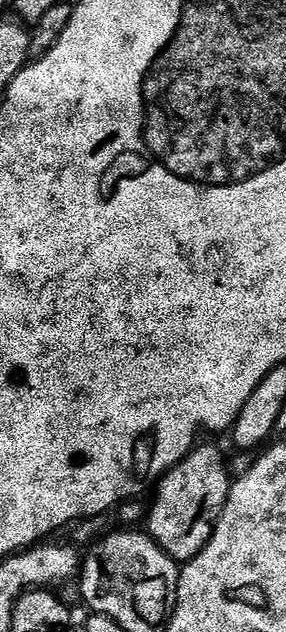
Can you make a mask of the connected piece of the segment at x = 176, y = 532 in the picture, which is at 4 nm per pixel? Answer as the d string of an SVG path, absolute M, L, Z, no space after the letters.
M201 444L199 448L188 454L183 461L178 462L174 468L168 470L160 478L155 486L156 498L146 513L146 532L155 541L156 546L166 555L170 555L172 560L183 563L194 559L206 547L210 535L216 526L216 520L222 515L222 507L228 498L228 492L232 490L233 478L228 477L228 465L224 462L224 457L220 454L220 449L216 445Z

